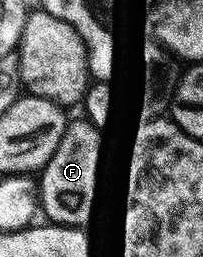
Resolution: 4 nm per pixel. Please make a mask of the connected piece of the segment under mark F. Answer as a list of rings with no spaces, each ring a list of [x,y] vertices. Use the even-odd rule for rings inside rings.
[[[84,121],[66,125],[65,134],[59,140],[50,159],[47,160],[45,166],[39,171],[39,210],[43,215],[46,214],[50,223],[59,226],[76,226],[84,227],[85,209],[92,204],[92,194],[97,190],[97,177],[101,174],[101,138],[96,129],[92,125],[86,124]]]

